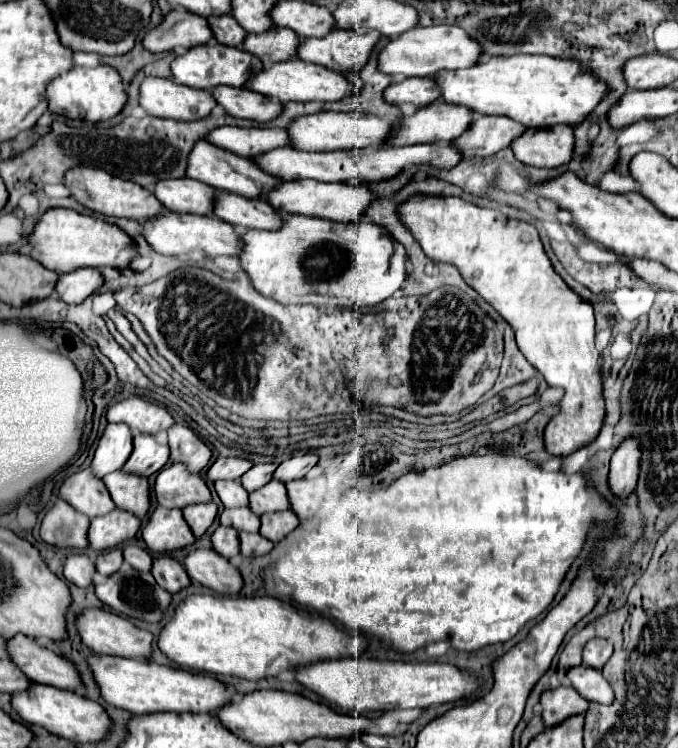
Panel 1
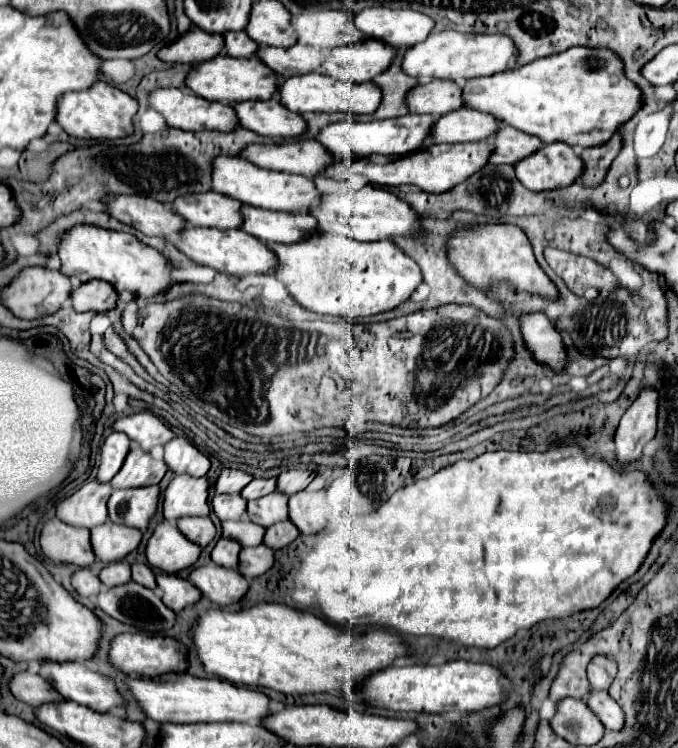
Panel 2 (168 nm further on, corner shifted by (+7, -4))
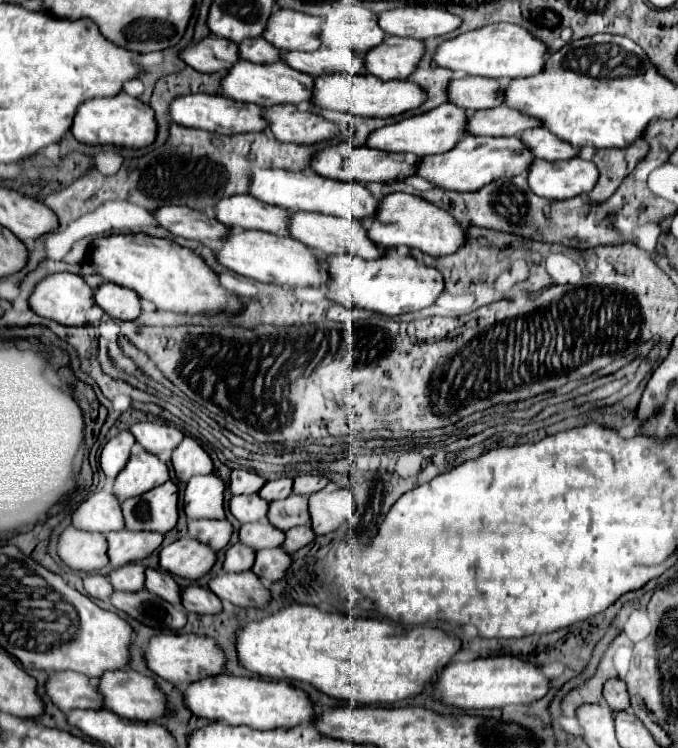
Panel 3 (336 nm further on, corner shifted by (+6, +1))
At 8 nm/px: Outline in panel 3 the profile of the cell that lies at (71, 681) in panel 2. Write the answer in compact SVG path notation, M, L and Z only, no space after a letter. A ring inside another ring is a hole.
M109 670L101 678L95 680L97 692L101 694L101 704L103 708L115 712L117 716L129 718L129 720L149 720L157 722L165 716L165 696L163 692L155 686L153 678L147 678L135 670Z

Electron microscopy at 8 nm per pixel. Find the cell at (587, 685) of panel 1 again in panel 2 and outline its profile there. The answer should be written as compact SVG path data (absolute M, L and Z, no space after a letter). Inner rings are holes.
M590 691L584 701L598 715L598 719L604 723L606 729L610 731L624 729L624 711L606 691Z

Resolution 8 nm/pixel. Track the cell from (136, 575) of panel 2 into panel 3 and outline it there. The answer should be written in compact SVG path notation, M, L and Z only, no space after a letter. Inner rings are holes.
M147 568L145 570L145 588L149 592L157 594L159 598L165 598L167 602L179 604L179 584L173 580L173 576L169 572Z

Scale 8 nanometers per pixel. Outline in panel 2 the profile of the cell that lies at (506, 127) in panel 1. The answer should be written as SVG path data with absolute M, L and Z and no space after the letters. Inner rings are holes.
M506 123L500 125L500 131L490 141L496 147L490 163L496 163L496 165L500 165L500 163L516 165L518 161L530 157L532 153L536 153L538 149L544 147L544 143L540 139L536 139L534 135L516 131L514 127L508 127Z

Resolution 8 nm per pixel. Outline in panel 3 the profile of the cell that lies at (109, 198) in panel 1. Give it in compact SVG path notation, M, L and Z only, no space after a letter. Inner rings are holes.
M161 206L159 210L153 210L153 218L173 236L191 240L221 240L229 232L229 228L215 218L187 206Z

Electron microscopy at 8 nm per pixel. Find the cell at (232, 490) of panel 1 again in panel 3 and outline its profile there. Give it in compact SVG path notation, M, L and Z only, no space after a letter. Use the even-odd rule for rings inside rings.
M241 494L229 498L229 512L239 522L265 522L267 500L259 498L257 494Z

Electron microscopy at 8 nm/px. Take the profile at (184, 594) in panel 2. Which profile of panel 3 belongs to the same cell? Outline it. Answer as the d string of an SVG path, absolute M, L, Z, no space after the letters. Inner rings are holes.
M183 586L181 588L181 604L187 612L195 614L217 614L221 612L221 602L211 590L201 586Z

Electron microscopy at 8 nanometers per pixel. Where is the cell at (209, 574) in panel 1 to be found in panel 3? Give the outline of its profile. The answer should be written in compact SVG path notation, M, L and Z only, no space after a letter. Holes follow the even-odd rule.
M253 572L241 574L217 574L209 580L209 590L221 600L229 600L235 606L265 606L269 602L269 590L259 582Z

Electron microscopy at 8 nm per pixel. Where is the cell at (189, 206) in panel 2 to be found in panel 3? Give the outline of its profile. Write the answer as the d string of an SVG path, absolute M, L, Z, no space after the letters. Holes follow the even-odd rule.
M241 194L221 198L213 206L213 214L221 224L229 228L249 228L271 234L285 234L285 220L289 212L279 206L265 204L249 194Z

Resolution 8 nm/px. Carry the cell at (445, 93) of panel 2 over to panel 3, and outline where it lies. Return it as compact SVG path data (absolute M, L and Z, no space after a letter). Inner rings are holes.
M481 76L453 78L447 86L447 100L455 102L463 110L475 112L481 108L493 108L503 102L503 90L497 80Z

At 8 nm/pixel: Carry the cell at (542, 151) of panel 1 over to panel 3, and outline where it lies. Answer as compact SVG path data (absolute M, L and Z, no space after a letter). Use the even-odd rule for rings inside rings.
M581 156L557 162L535 158L529 166L529 188L543 198L563 200L587 194L597 182L597 166Z

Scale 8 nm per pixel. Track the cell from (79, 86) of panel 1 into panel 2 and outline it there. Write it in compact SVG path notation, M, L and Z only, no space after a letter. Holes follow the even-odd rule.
M98 81L88 91L66 93L58 103L56 121L62 125L62 129L68 135L78 139L122 139L134 133L132 119L136 111L138 111L138 103L134 97Z

